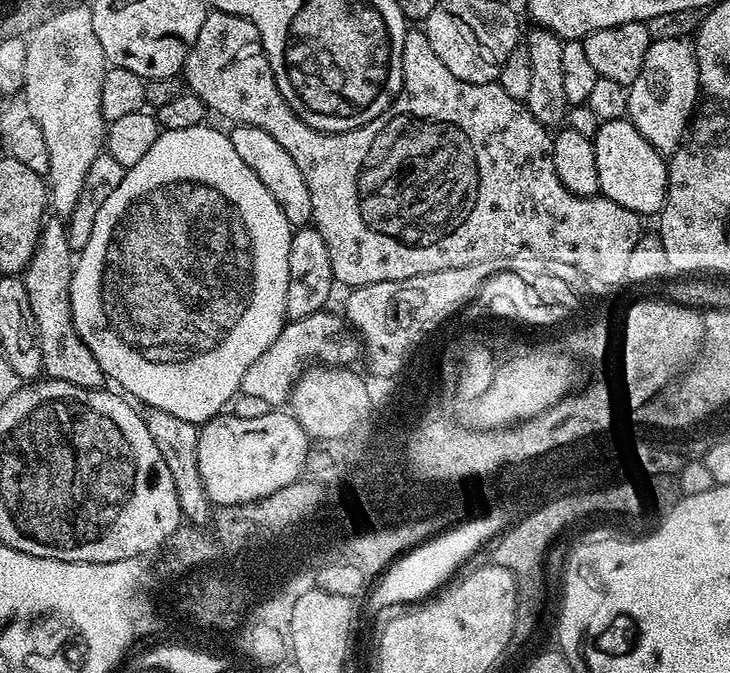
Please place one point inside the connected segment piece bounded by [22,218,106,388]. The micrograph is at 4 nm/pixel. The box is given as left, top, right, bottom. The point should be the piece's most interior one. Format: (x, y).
(48, 277)

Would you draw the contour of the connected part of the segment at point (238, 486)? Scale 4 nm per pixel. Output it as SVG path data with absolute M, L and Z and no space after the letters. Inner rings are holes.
M269 410L266 414L262 414L262 418L238 418L231 414L221 414L215 416L213 420L208 421L199 429L200 441L198 442L198 474L202 476L202 486L206 490L209 501L213 505L229 505L252 503L255 500L266 498L267 495L274 494L275 491L282 490L284 486L290 486L296 480L301 479L304 463L308 460L308 444L310 445L310 437L304 433L302 426L296 417L284 410Z

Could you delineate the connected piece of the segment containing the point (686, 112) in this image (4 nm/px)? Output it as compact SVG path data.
M687 39L653 40L652 45L646 50L646 62L642 62L642 70L638 78L628 88L627 119L632 121L632 125L638 130L638 134L642 134L642 138L646 138L646 142L650 142L662 154L671 154L684 143L701 96L700 75L693 45Z

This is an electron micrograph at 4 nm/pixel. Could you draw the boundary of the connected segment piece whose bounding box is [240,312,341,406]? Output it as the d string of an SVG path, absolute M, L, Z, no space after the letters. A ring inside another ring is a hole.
M315 312L301 320L288 320L278 338L274 338L274 342L254 358L246 374L242 374L240 391L264 399L269 406L284 406L289 403L297 378L313 362L339 365L340 348L324 333L324 318L324 312Z

